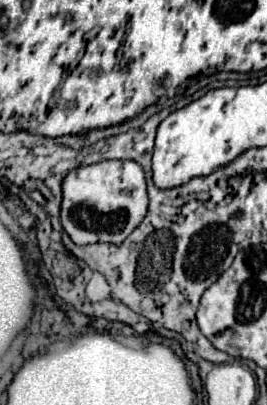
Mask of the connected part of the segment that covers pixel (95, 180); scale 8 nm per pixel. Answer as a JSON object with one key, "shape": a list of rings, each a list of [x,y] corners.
{"shape":[[[105,160],[75,168],[63,180],[61,224],[79,246],[109,242],[119,246],[147,214],[147,186],[143,168],[133,160]]]}

